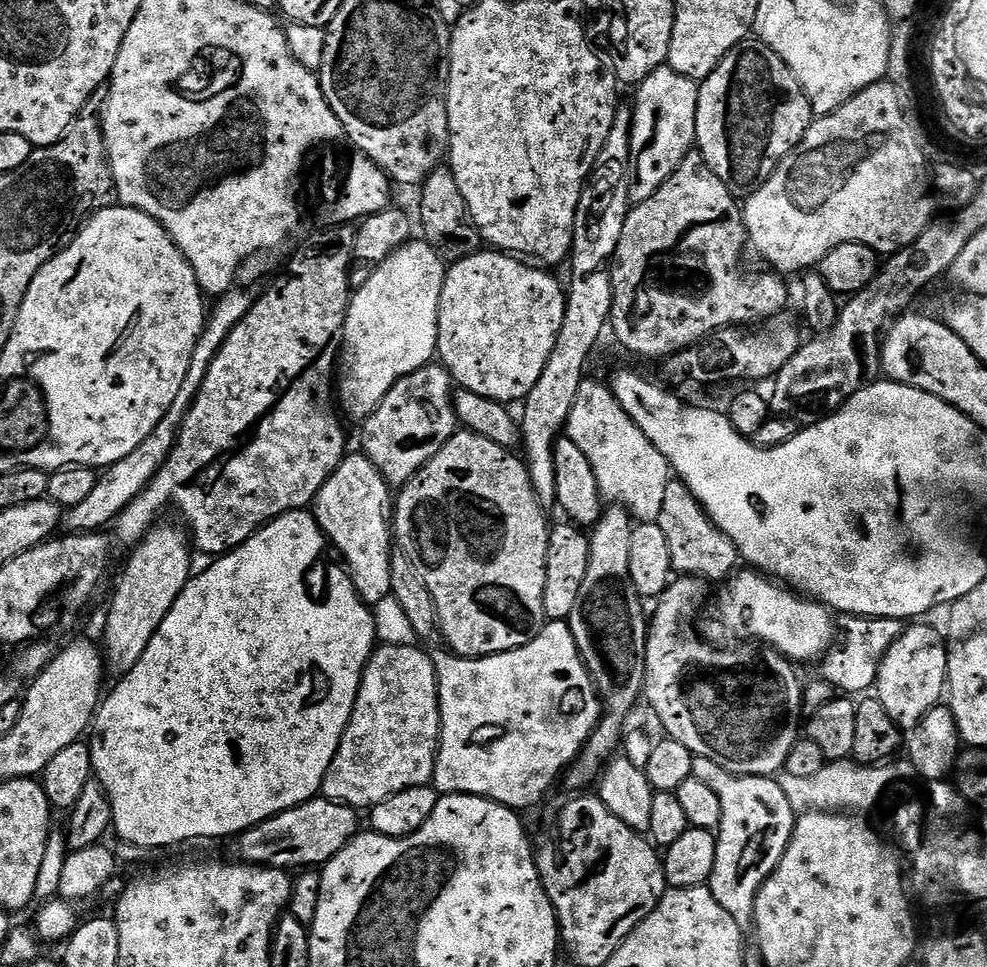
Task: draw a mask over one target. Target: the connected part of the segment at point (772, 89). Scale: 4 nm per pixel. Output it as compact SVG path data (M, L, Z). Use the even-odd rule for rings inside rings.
M749 38L741 42L733 52L724 57L716 67L715 75L736 76L736 82L728 92L728 125L724 128L724 150L732 154L731 168L720 172L722 182L737 198L747 198L756 192L774 174L774 170L802 142L806 130L813 122L812 107L790 66L770 50L761 40Z

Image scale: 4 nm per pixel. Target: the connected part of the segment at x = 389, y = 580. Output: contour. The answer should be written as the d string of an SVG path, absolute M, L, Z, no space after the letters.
M348 454L328 477L328 481L320 487L314 501L314 515L318 526L330 541L331 547L333 544L344 555L343 563L352 578L352 584L369 606L382 602L382 598L391 596L394 592L394 492L388 488L391 488L389 481L385 480L384 474L378 471L367 456Z

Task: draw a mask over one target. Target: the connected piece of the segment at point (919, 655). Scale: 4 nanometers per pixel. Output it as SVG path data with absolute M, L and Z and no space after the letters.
M916 622L911 626L905 627L898 639L890 646L888 653L884 655L880 668L876 671L874 681L875 699L882 702L882 706L886 710L886 714L890 714L890 718L901 730L907 730L924 717L931 708L937 707L945 699L946 685L948 683L948 645L945 637L936 628L924 624L928 622Z

